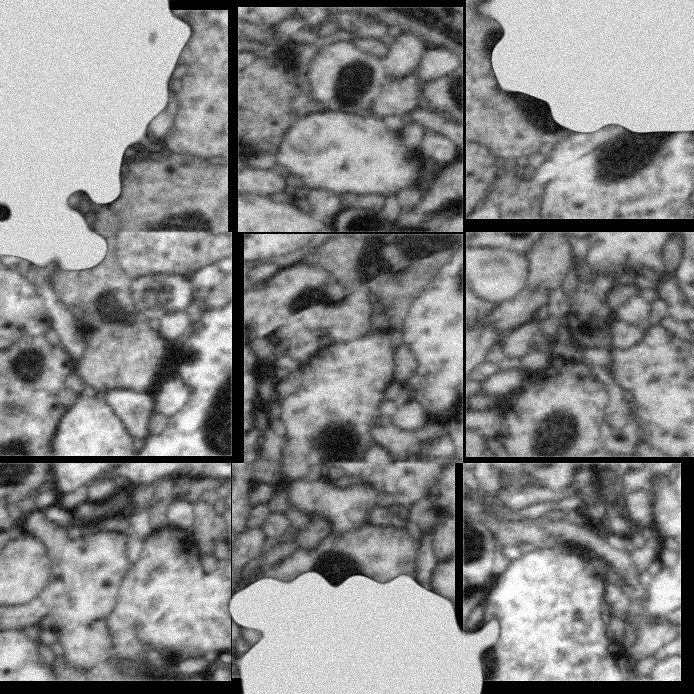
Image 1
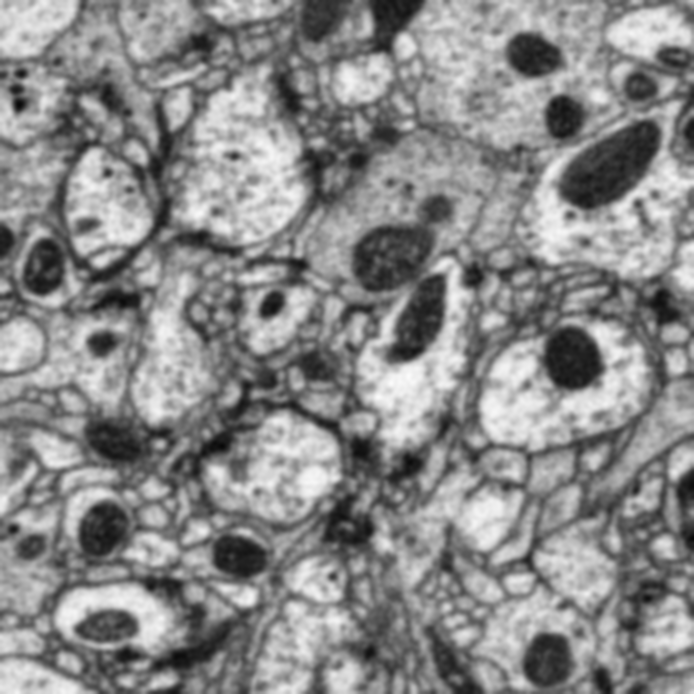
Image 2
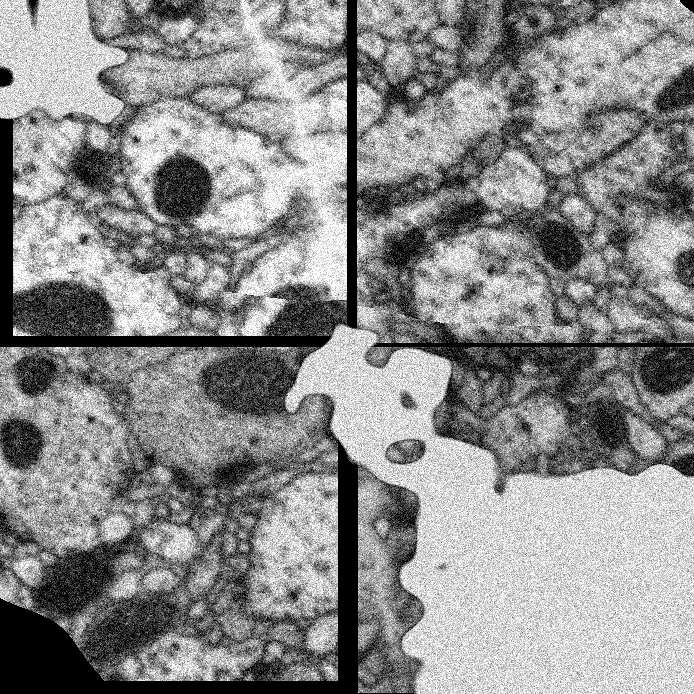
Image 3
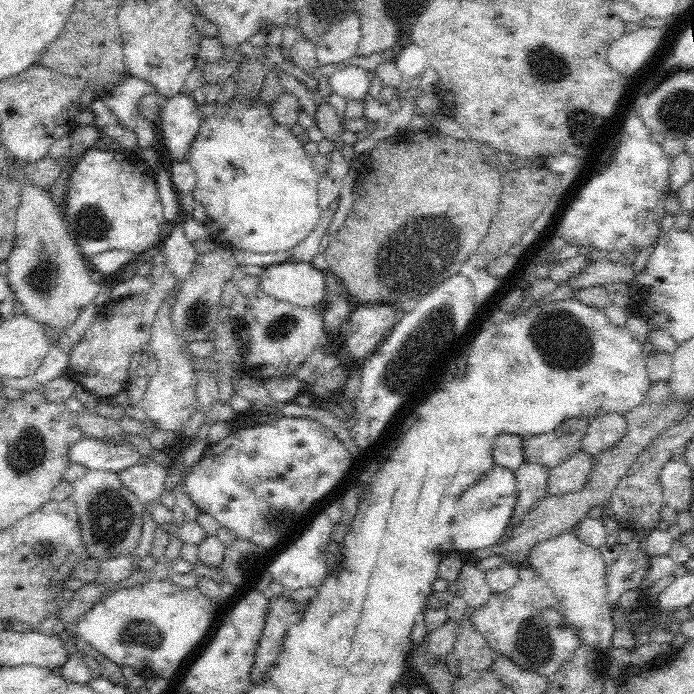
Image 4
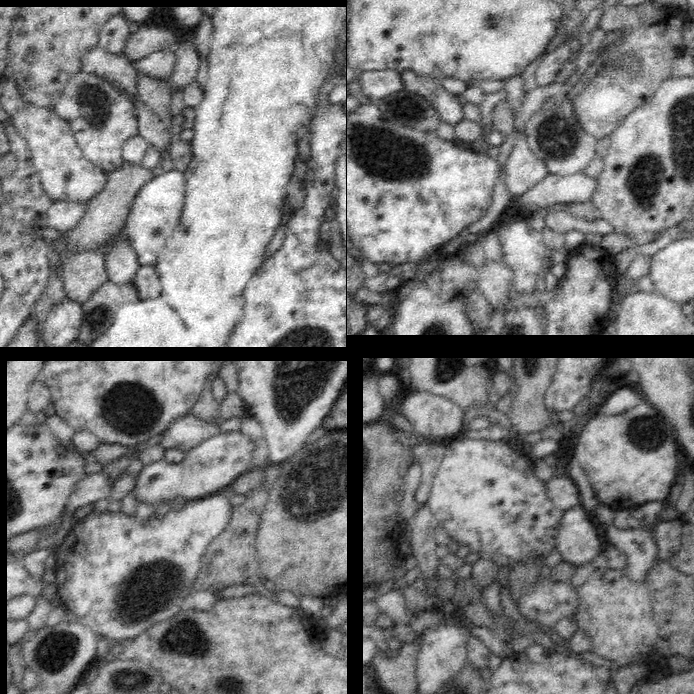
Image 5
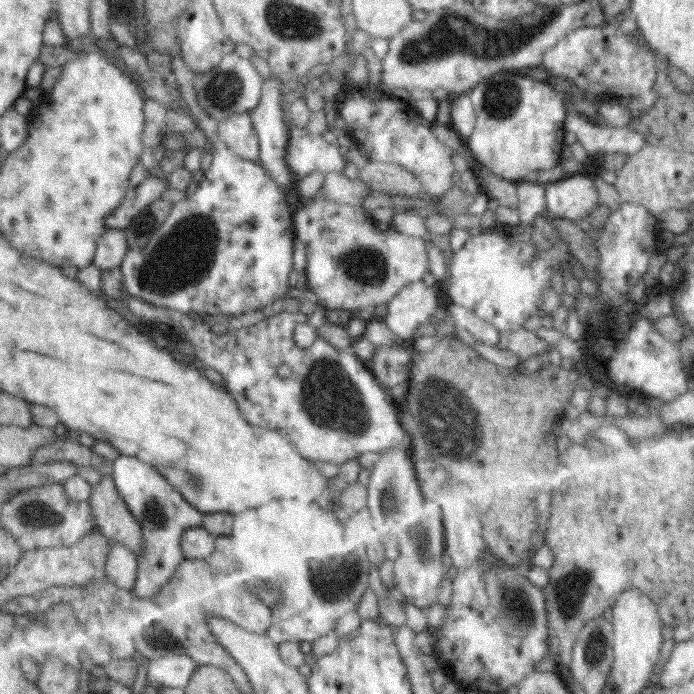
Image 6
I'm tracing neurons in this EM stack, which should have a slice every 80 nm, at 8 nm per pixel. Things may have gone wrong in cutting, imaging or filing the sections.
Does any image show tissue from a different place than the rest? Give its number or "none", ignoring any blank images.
none

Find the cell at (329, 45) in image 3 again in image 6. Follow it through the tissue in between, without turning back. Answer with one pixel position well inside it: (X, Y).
(74, 566)

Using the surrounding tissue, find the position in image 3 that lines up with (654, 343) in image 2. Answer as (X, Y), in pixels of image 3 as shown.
(113, 144)

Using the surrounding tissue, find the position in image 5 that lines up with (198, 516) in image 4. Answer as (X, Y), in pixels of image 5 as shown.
(472, 145)

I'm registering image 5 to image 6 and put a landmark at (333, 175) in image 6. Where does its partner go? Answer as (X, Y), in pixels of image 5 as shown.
(511, 275)

